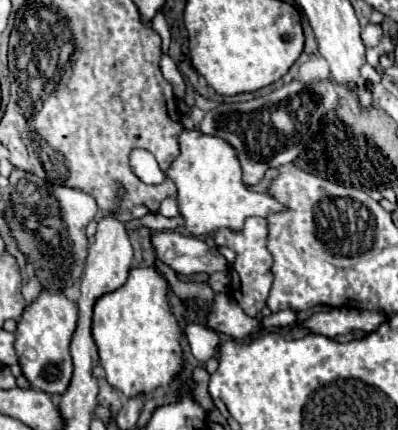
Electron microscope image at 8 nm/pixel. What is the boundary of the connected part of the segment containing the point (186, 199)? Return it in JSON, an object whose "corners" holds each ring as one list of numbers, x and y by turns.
{"corners":[[184,130,178,138,180,154,168,168,166,176,178,188,178,210,184,218,184,228,192,236,208,236,220,228,240,230,248,216,266,218,272,212,280,210,280,203,268,194,250,192,242,182,240,164,236,152,216,136,200,136,200,132]]}

